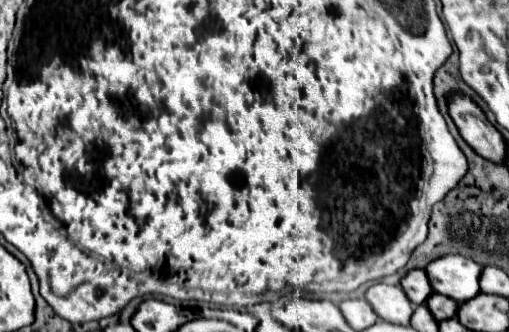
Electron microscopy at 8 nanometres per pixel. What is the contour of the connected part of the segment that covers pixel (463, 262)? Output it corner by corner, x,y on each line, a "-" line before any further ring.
444,256
426,268
428,280
432,280
432,290
456,302
466,302
480,292
480,270
480,264
464,256

